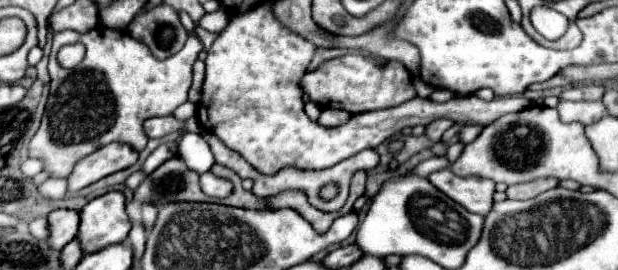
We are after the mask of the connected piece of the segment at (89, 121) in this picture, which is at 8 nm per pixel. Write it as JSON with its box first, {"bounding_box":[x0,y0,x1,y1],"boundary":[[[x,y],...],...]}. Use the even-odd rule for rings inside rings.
{"bounding_box":[28,26,202,178],"boundary":[[[98,26],[84,34],[74,32],[74,30],[58,32],[52,42],[50,66],[48,66],[50,78],[52,78],[50,98],[46,104],[46,112],[42,116],[42,124],[28,144],[28,156],[42,160],[44,170],[50,174],[50,178],[64,178],[64,176],[68,176],[68,172],[72,170],[72,164],[76,164],[76,160],[84,158],[86,154],[90,154],[96,148],[102,148],[110,142],[126,142],[132,148],[136,148],[138,152],[144,150],[146,142],[148,142],[144,128],[142,128],[144,120],[148,120],[152,116],[170,116],[174,112],[174,108],[178,108],[180,104],[184,104],[188,100],[188,90],[192,84],[192,64],[200,52],[202,52],[202,42],[196,36],[188,36],[184,48],[180,52],[176,52],[174,56],[170,56],[166,60],[156,60],[150,54],[146,44],[134,40],[132,36],[128,36],[122,30]],[[74,42],[82,42],[86,46],[86,56],[76,68],[66,70],[56,62],[56,54],[58,54],[60,46],[74,44]]]}

